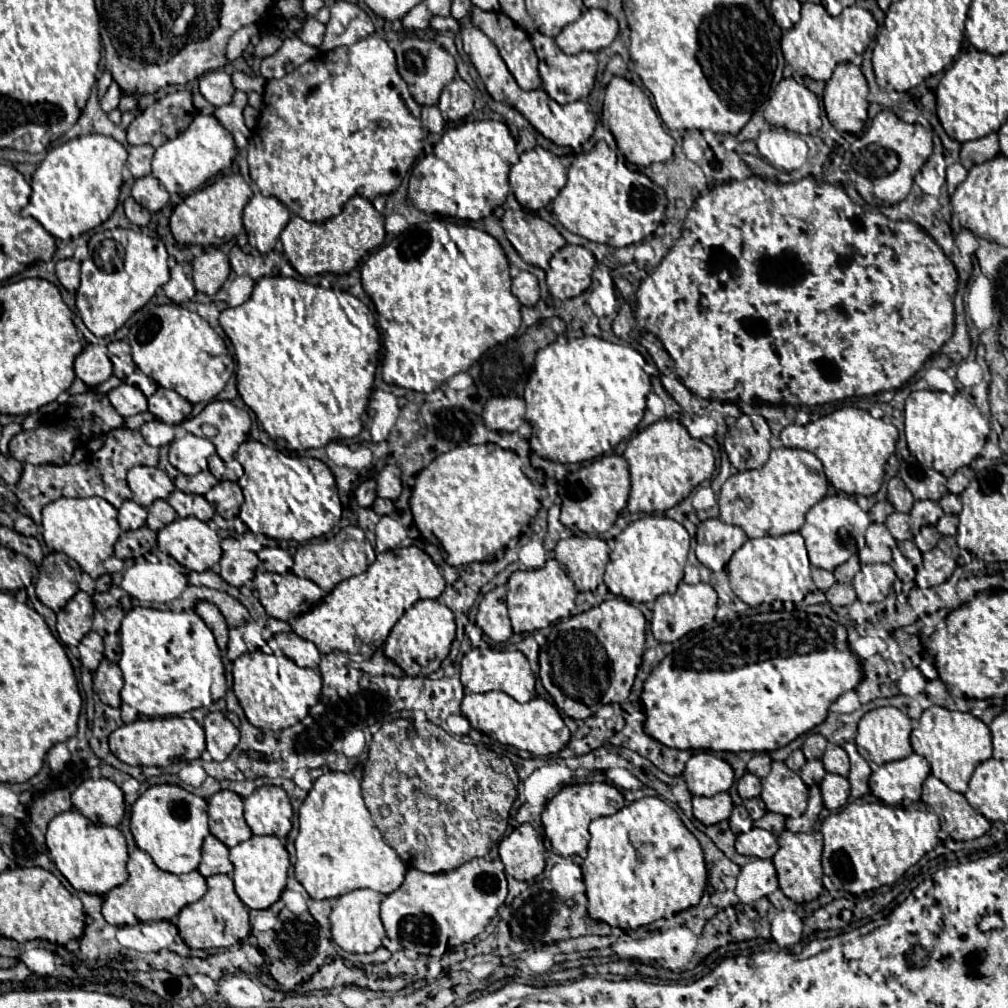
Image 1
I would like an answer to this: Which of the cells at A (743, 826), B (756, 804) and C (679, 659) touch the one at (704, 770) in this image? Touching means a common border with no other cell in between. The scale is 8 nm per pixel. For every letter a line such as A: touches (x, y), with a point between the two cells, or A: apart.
A: apart
B: apart
C: touches (705, 750)

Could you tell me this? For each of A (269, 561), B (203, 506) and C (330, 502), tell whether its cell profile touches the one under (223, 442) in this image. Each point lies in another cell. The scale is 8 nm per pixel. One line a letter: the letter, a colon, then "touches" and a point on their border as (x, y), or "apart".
A: apart
B: apart
C: touches (239, 447)

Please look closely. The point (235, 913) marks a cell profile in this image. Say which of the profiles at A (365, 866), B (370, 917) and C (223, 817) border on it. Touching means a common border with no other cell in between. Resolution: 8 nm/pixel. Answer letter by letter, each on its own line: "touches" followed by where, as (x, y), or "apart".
A: apart
B: apart
C: apart

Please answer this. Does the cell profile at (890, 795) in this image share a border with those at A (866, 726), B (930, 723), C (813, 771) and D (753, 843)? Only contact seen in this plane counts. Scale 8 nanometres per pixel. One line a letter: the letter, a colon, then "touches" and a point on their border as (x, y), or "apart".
A: touches (893, 760)
B: touches (925, 760)
C: apart
D: apart

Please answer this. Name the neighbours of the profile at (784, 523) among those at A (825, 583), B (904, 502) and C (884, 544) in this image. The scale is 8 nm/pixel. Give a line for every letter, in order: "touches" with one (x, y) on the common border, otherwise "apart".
A: apart
B: apart
C: apart

